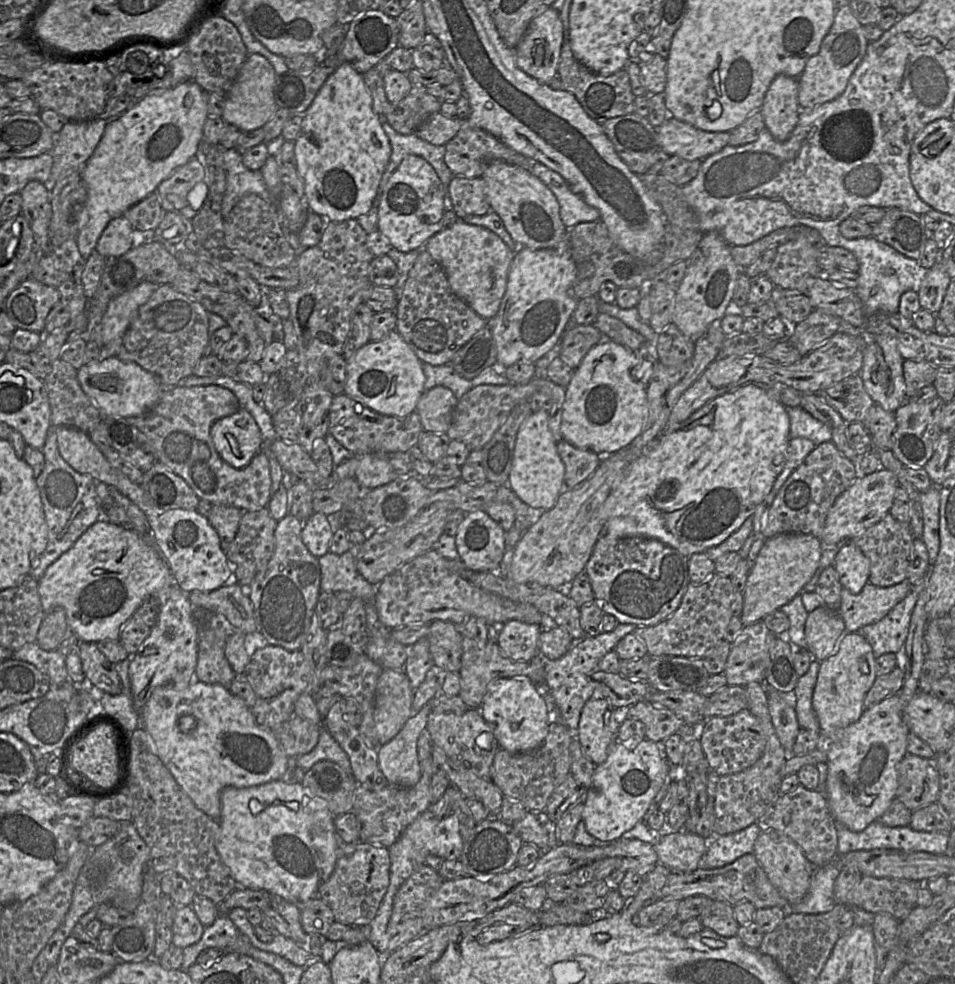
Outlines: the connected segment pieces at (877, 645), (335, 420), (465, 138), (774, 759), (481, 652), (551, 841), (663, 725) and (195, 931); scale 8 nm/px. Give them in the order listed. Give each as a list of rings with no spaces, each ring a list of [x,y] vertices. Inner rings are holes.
[[[925,582],[915,584],[907,596],[876,623],[861,627],[856,633],[871,645],[875,659],[886,653],[896,654],[904,647],[913,609]]]
[[[346,393],[335,395],[332,399],[329,432],[352,454],[407,452],[418,445],[423,431],[417,411],[406,416],[389,416],[363,405]]]
[[[462,128],[445,146],[444,161],[454,176],[481,177],[487,164],[496,160],[529,171],[530,163],[535,162],[479,128]]]
[[[750,682],[744,688],[747,692],[748,709],[758,719],[766,744],[763,754],[752,766],[734,774],[720,776],[714,800],[715,832],[719,835],[740,831],[759,820],[781,795],[781,769],[788,760],[772,723],[766,685]]]
[[[463,636],[463,654],[462,654],[462,665],[459,671],[461,677],[461,690],[460,697],[470,708],[479,708],[482,704],[484,695],[487,691],[487,686],[498,678],[509,678],[515,676],[527,676],[535,684],[541,684],[545,681],[545,659],[547,659],[542,653],[539,653],[529,662],[513,661],[504,656],[498,643],[488,641],[485,643],[477,643],[475,640],[468,636]]]
[[[545,810],[529,811],[523,819],[512,823],[512,826],[524,843],[534,844],[541,852],[559,844],[557,824]]]
[[[647,700],[629,706],[628,718],[642,721],[646,726],[645,737],[654,742],[663,742],[686,724],[672,710],[665,706],[655,706]]]
[[[191,905],[178,906],[174,915],[172,945],[185,948],[200,940],[205,926]]]

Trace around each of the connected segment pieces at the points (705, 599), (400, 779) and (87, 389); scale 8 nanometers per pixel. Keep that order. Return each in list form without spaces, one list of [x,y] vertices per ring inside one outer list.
[[[713,573],[701,584],[690,581],[681,604],[668,619],[654,626],[637,627],[634,633],[644,642],[649,657],[662,655],[704,658],[707,652],[724,640],[732,616],[736,591],[730,577]]]
[[[432,703],[412,715],[398,734],[386,744],[378,746],[379,766],[390,784],[411,787],[421,778],[418,739],[427,729]]]
[[[117,356],[100,358],[95,362],[84,364],[77,370],[77,379],[85,394],[96,404],[103,416],[118,415],[122,417],[145,416],[160,400],[166,388],[159,378],[146,371],[140,365],[132,361],[123,361]]]

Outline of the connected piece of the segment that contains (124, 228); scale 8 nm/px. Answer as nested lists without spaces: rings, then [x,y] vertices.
[[[125,217],[112,219],[101,233],[94,250],[104,257],[124,254],[132,248],[133,230]]]

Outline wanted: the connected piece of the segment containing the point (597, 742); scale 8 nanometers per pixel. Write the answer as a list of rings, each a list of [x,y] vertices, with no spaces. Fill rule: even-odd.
[[[590,698],[584,705],[578,738],[586,756],[595,764],[603,763],[618,741],[616,707],[606,698]]]

